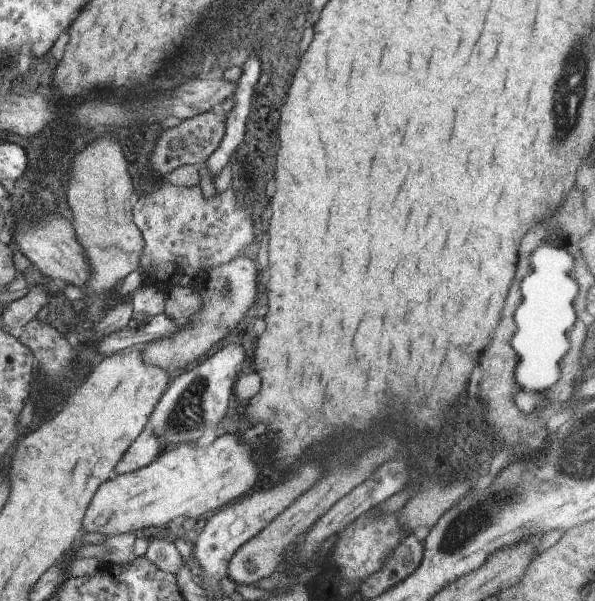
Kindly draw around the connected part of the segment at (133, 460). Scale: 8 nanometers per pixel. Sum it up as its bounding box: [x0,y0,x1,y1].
[112,428,160,476]

